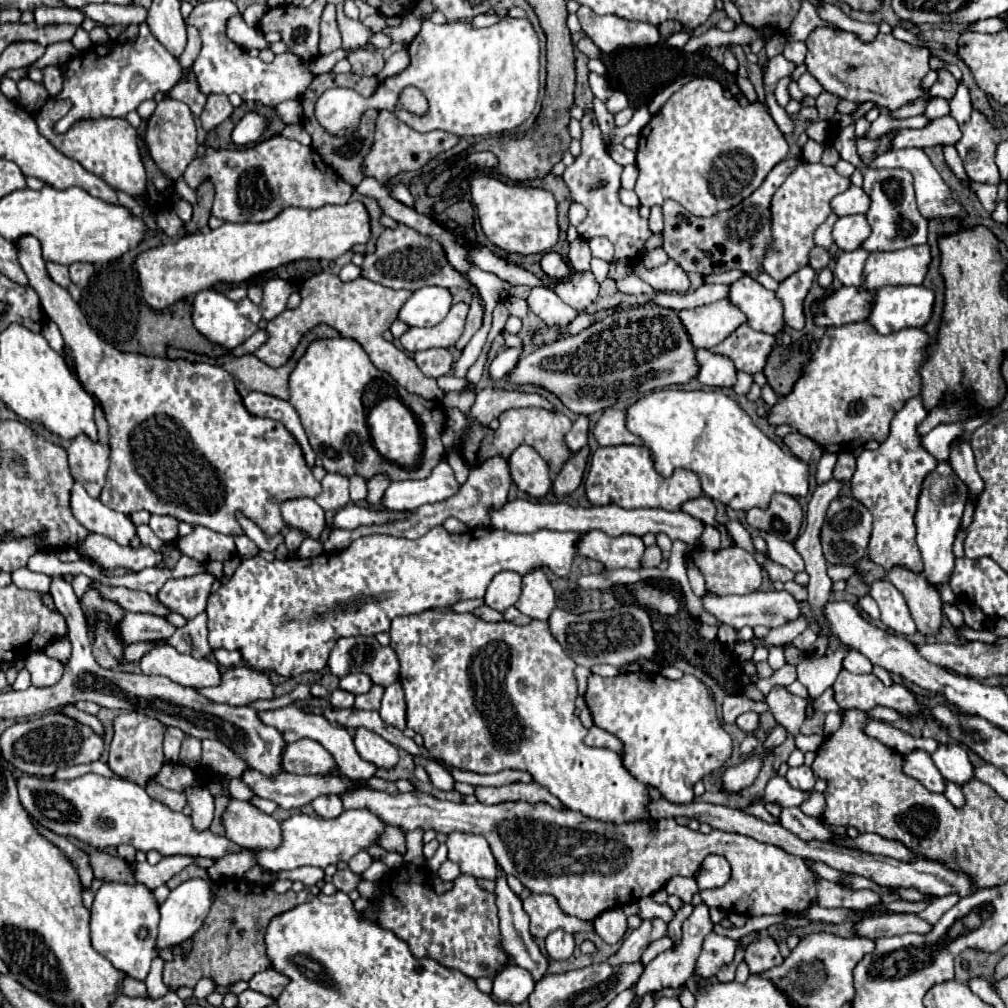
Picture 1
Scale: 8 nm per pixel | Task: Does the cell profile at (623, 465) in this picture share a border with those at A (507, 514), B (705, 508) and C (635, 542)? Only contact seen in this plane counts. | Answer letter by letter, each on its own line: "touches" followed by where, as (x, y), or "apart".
A: touches (635, 508)
B: touches (688, 500)
C: apart

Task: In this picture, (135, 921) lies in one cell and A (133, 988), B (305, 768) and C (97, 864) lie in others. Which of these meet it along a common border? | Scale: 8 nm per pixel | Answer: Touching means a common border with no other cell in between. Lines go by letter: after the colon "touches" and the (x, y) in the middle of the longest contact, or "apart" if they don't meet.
A: touches (135, 978)
B: apart
C: touches (119, 881)

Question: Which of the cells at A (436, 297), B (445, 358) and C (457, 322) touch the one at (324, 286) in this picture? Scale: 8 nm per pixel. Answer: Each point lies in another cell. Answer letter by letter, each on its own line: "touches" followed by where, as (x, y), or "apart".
A: touches (403, 304)
B: touches (421, 370)
C: touches (403, 349)

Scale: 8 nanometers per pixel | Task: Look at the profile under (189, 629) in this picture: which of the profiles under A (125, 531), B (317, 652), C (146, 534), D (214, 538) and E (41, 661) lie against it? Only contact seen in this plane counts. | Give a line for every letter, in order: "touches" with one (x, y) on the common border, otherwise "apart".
A: apart
B: touches (207, 631)
C: apart
D: apart
E: apart

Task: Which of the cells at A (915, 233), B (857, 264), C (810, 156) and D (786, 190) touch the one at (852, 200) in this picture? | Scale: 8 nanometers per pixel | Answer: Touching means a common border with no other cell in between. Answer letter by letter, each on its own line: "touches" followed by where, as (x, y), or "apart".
A: touches (869, 198)
B: apart
C: apart
D: touches (835, 195)

